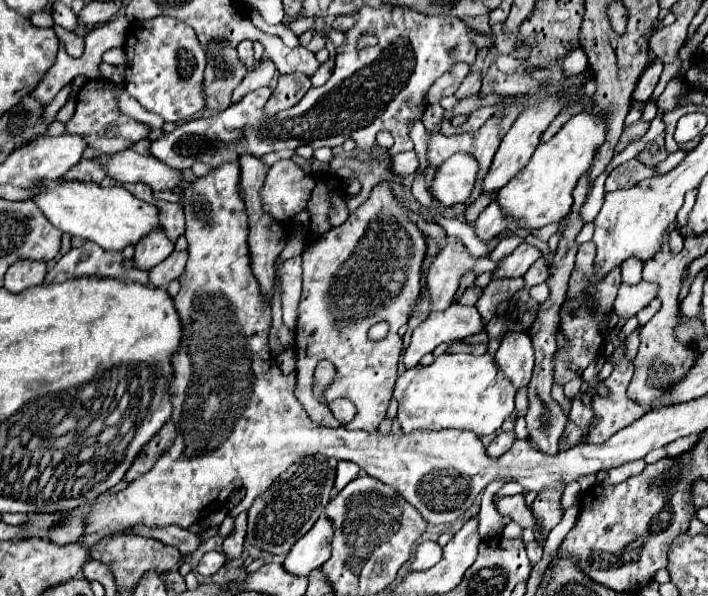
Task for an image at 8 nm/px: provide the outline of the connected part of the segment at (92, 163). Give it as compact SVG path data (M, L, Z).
M80 160L70 172L66 172L60 180L78 180L78 182L100 182L104 178L104 170L96 160Z

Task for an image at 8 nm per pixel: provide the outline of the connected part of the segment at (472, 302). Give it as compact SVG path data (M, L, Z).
M470 286L462 296L460 296L460 304L464 304L464 306L476 306L476 302L478 302L478 298L482 296L482 288L478 288L478 286Z

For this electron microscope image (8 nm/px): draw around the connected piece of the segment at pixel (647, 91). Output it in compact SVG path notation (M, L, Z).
M654 58L654 60L650 62L650 66L644 70L644 74L642 74L640 82L638 82L638 88L636 88L634 96L632 96L632 100L646 102L646 100L652 96L652 92L654 92L656 84L658 84L658 80L660 80L662 68L664 68L662 58Z

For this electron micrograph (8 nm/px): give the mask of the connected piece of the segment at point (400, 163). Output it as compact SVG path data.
M414 150L410 152L400 152L394 156L394 172L400 176L410 176L418 170L418 156Z

